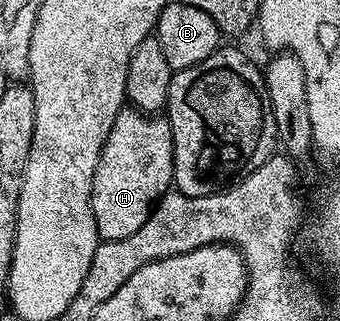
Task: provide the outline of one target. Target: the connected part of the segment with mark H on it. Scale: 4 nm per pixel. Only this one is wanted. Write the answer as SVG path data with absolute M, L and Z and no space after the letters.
M123 108L116 116L116 124L112 124L112 132L108 132L108 140L100 152L100 160L92 176L90 203L99 239L115 242L140 232L144 220L148 220L152 207L163 194L171 189L173 180L174 145L169 121L165 117L155 116L150 112Z

